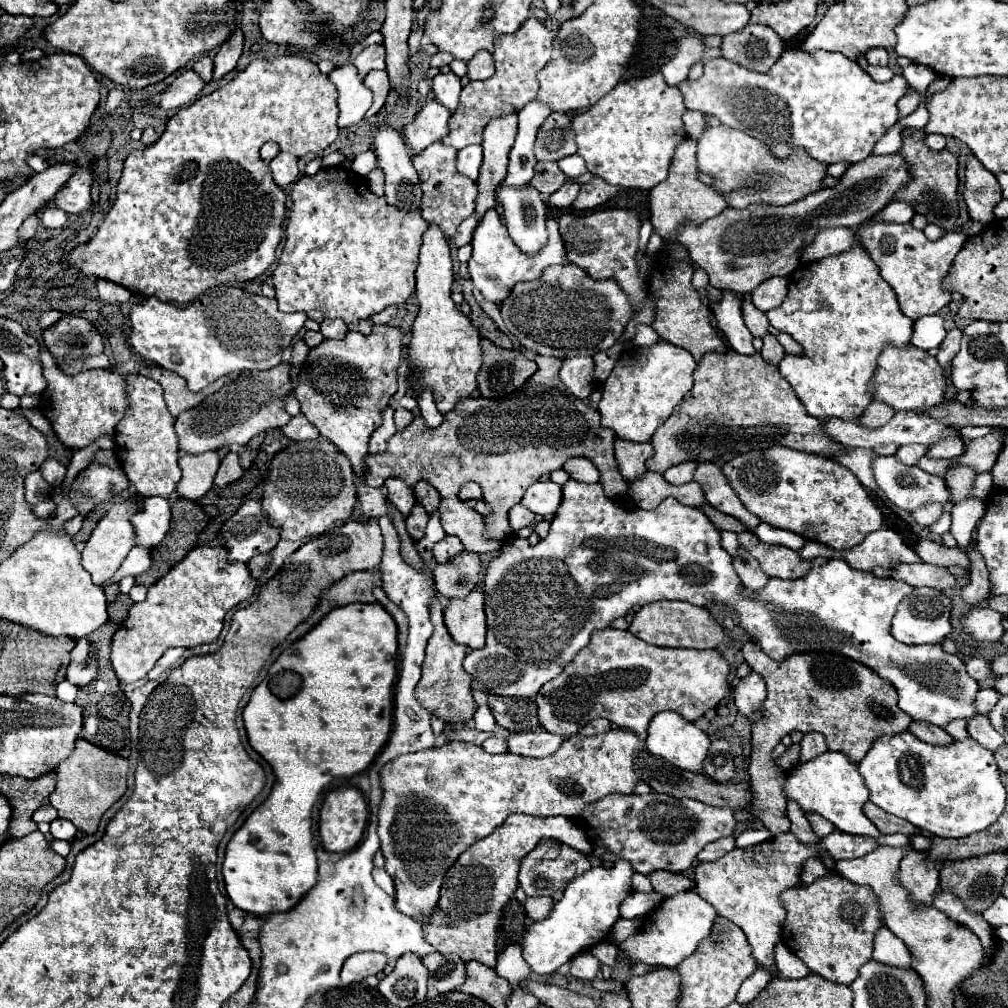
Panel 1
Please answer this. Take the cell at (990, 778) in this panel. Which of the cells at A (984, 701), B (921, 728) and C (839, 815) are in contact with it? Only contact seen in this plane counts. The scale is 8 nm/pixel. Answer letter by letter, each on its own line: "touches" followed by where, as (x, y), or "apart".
A: apart
B: touches (927, 741)
C: touches (863, 781)

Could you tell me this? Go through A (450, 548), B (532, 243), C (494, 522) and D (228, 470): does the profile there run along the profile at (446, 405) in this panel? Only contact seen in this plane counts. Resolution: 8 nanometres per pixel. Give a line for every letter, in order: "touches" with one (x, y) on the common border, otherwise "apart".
A: apart
B: apart
C: touches (456, 404)
D: apart

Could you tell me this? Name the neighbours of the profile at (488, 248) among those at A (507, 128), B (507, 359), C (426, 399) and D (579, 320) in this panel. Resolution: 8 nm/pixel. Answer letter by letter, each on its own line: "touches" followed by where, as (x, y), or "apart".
A: touches (485, 213)
B: apart
C: apart
D: touches (525, 280)

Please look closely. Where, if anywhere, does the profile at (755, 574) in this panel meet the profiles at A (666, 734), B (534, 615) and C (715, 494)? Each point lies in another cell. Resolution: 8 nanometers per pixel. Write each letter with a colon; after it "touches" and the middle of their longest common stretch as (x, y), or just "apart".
A: apart
B: touches (742, 582)
C: apart

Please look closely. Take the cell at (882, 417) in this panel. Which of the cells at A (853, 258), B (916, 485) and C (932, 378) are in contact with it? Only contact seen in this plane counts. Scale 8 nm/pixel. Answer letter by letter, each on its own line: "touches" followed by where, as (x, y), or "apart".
A: touches (862, 412)
B: apart
C: touches (885, 404)

